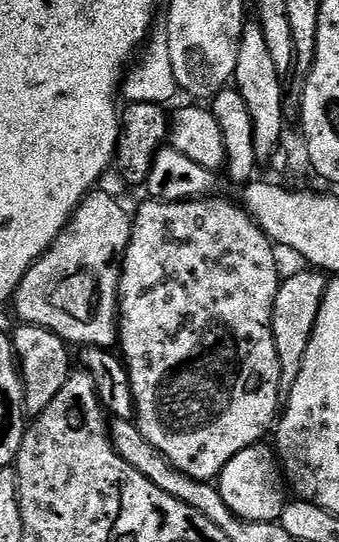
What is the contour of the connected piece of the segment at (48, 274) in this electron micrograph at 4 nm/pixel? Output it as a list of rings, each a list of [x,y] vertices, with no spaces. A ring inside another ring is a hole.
[[[93,190],[76,207],[76,213],[68,219],[68,225],[58,238],[26,270],[22,282],[16,287],[17,321],[33,324],[58,334],[69,345],[85,348],[111,349],[118,340],[120,314],[120,266],[124,263],[124,251],[128,248],[132,233],[132,216],[123,208],[119,199],[99,190]]]

